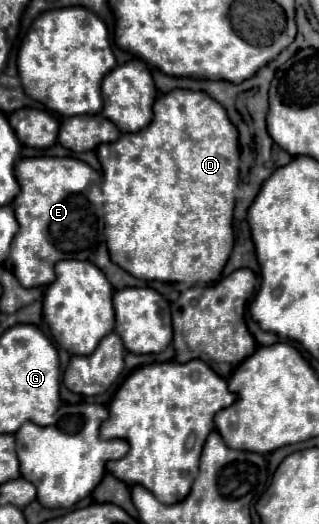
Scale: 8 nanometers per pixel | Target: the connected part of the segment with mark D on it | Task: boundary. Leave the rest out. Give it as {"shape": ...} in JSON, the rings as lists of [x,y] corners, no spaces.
{"shape":[[[171,90],[155,100],[153,114],[155,118],[147,128],[135,134],[121,134],[115,144],[101,144],[97,148],[102,168],[99,188],[103,196],[101,242],[97,245],[107,242],[111,260],[141,280],[215,282],[221,278],[233,250],[233,192],[239,182],[237,128],[231,124],[225,108],[207,92]]]}

